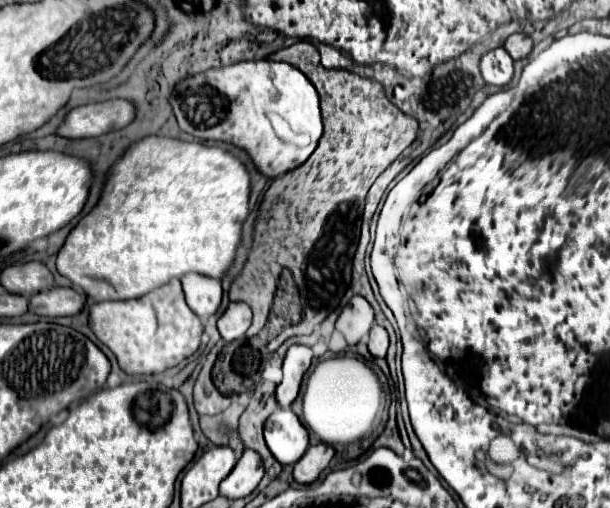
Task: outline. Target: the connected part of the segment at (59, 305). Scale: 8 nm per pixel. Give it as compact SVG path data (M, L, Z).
M50 288L48 292L30 296L30 312L36 312L40 316L74 316L74 314L82 312L86 302L88 302L88 296L74 288Z

